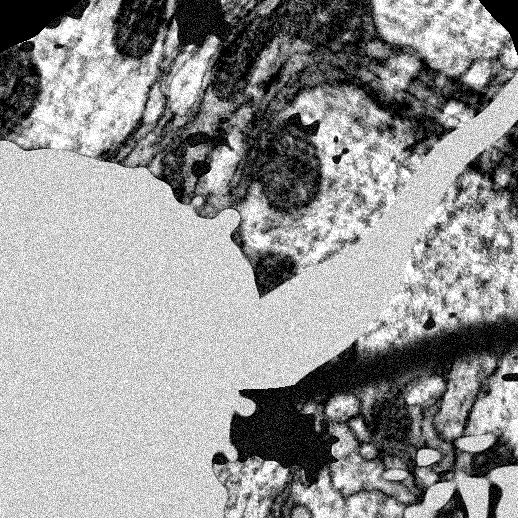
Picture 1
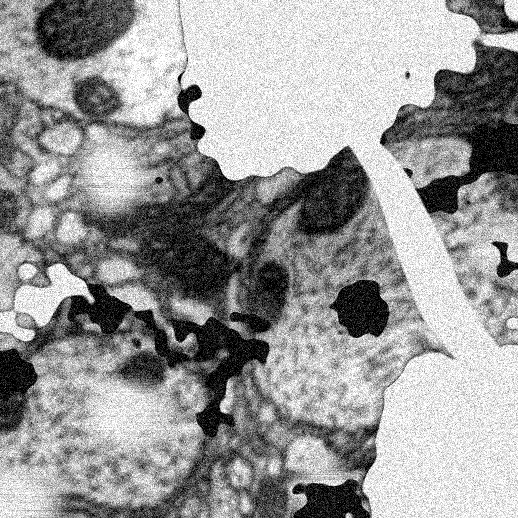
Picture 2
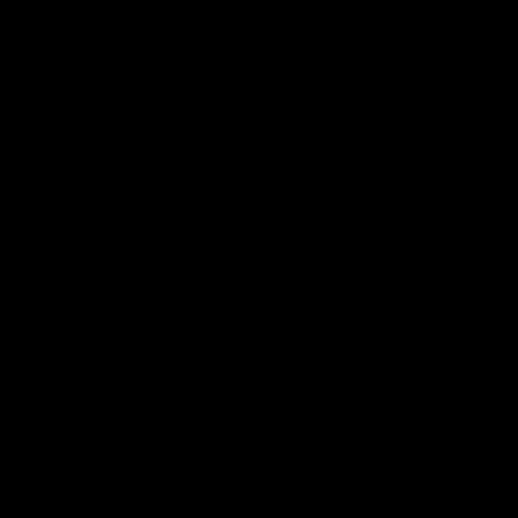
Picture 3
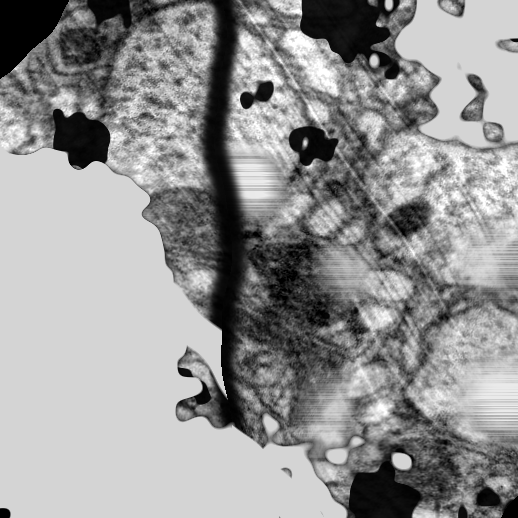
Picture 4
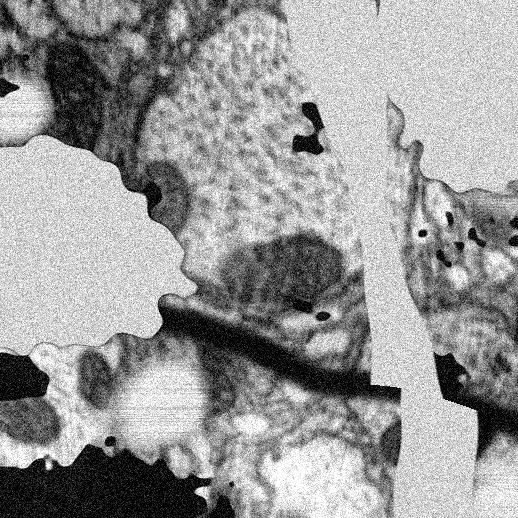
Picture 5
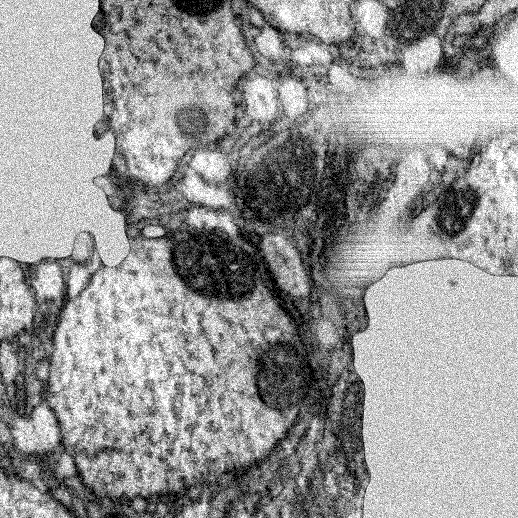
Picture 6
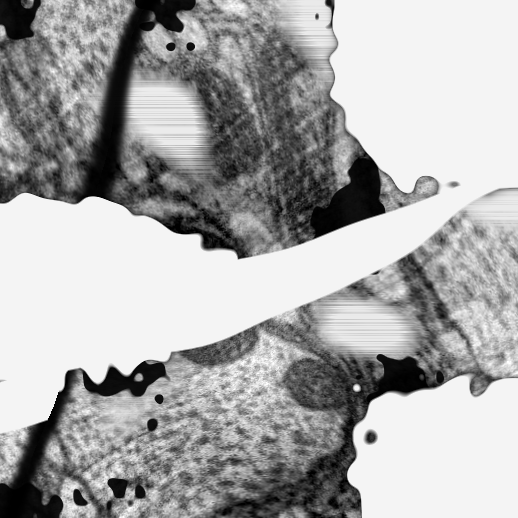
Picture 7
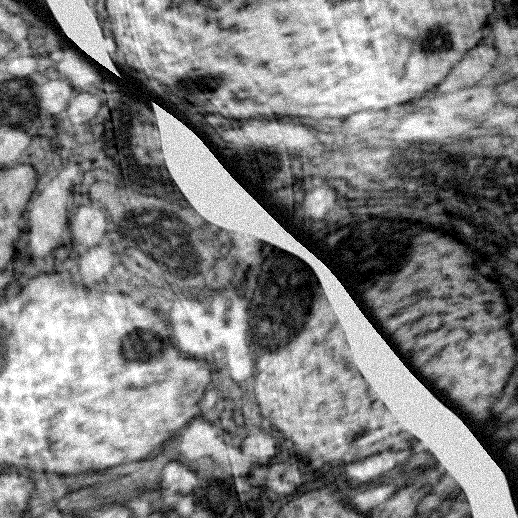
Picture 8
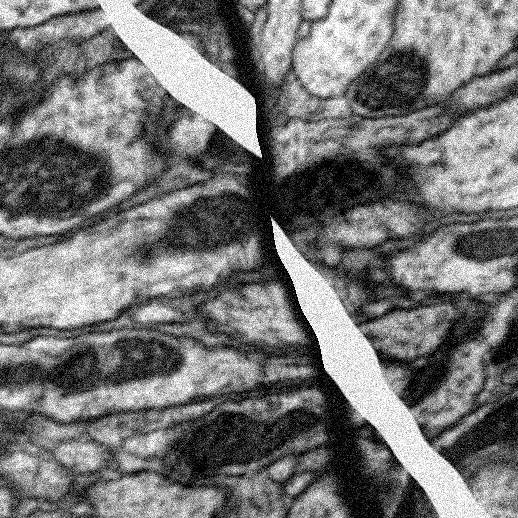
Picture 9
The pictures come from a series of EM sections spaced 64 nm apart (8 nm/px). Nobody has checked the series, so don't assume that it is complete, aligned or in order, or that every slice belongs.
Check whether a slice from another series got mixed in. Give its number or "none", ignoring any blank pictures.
9

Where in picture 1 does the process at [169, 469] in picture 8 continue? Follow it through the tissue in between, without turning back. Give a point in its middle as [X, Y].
[341, 406]

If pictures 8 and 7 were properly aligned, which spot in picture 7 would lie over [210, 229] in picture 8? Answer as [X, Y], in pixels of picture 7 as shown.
[249, 189]

